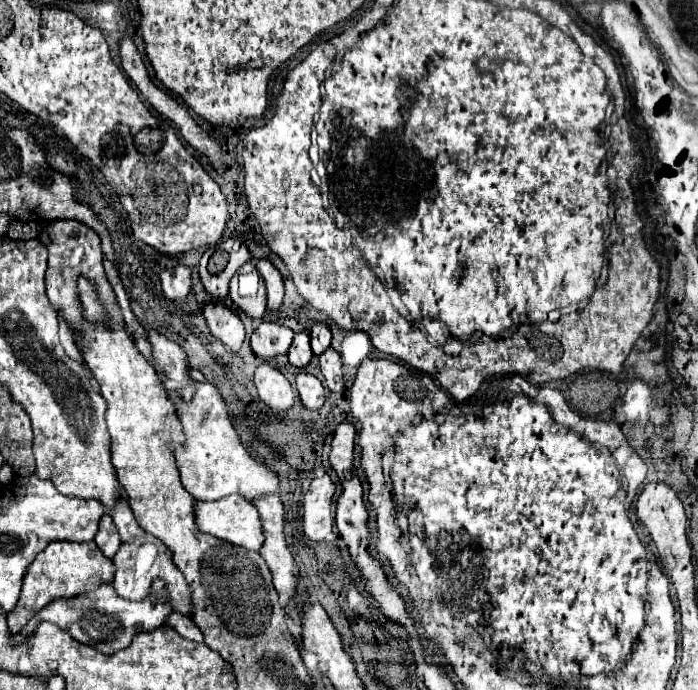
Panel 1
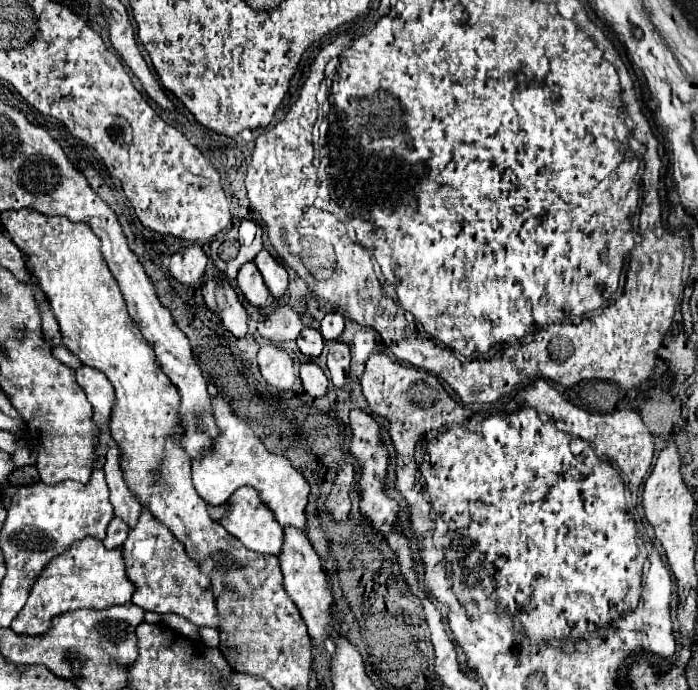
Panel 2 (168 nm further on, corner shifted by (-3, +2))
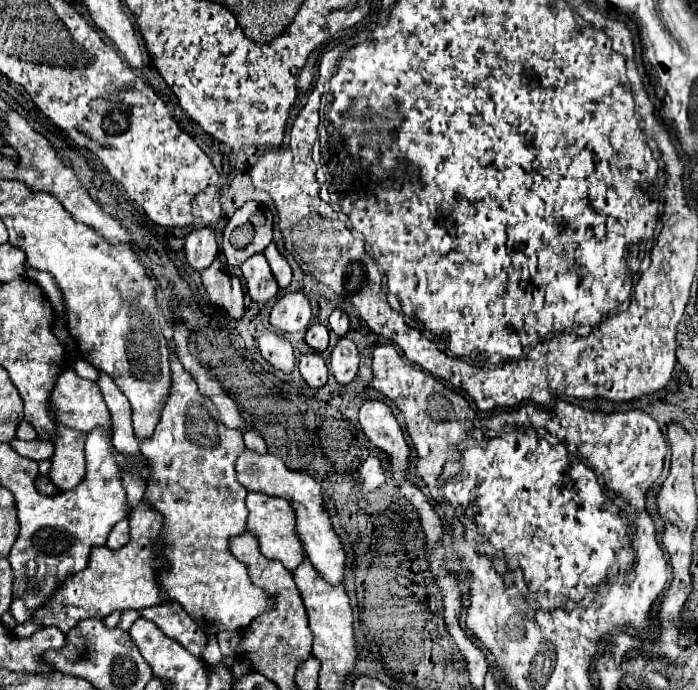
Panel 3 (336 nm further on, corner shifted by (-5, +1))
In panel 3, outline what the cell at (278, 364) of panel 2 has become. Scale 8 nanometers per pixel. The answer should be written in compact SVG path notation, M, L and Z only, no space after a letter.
M263 332L259 336L261 356L283 374L291 374L295 368L295 354L289 340L277 332Z

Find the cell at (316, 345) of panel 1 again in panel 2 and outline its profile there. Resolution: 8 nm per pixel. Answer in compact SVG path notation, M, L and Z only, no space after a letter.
M327 313L321 321L321 335L325 341L337 339L343 333L345 327L345 319L341 313Z

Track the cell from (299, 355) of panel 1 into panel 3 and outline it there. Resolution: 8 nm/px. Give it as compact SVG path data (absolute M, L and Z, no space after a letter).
M313 324L307 334L305 334L305 342L311 350L315 352L323 352L327 350L327 344L329 344L329 334L327 334L327 328L323 324Z

